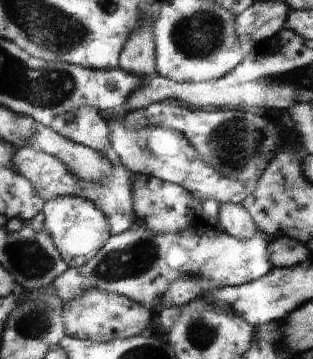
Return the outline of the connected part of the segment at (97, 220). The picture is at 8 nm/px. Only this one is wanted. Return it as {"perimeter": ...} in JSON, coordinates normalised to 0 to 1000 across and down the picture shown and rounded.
{"perimeter":[[[256,546],[185,552],[185,557],[153,563],[141,591],[153,607],[147,607],[147,624],[134,627],[160,641],[166,663],[179,669],[179,685],[192,685],[192,702],[204,708],[204,719],[217,719],[224,741],[281,735],[294,719],[313,713],[313,702],[358,663],[358,635],[351,635],[345,602],[281,552],[256,552]]]}

